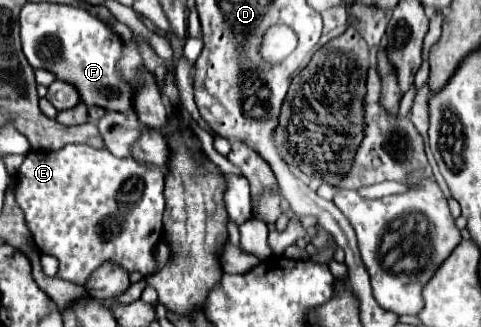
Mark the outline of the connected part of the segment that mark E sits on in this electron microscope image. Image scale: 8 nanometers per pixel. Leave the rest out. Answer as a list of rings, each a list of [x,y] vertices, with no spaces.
[[[66,145],[58,151],[30,151],[16,175],[16,203],[24,211],[26,225],[38,249],[60,261],[60,279],[86,285],[90,275],[104,263],[112,263],[126,273],[138,271],[142,277],[158,271],[156,245],[164,232],[164,179],[154,167],[142,167],[134,159],[118,159],[108,149],[88,145]]]

